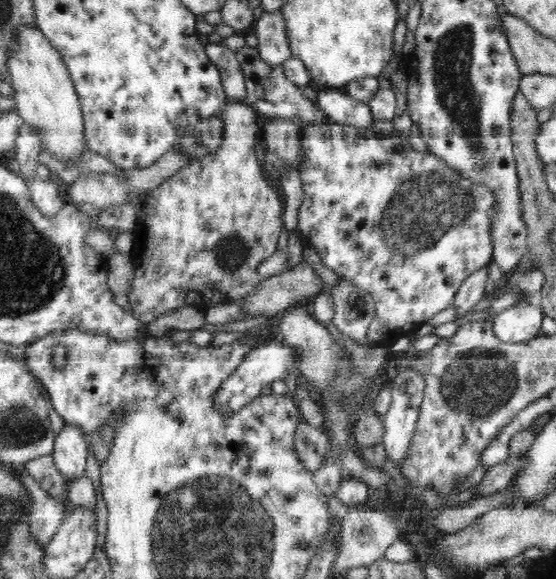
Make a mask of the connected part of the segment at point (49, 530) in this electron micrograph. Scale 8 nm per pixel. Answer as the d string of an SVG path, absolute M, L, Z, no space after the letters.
M24 471L20 472L19 480L32 497L28 530L32 532L31 537L38 541L38 545L45 546L58 532L65 519L66 512L62 503L64 500L48 496L47 492Z

